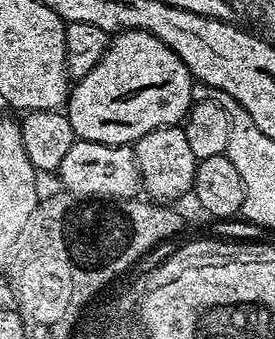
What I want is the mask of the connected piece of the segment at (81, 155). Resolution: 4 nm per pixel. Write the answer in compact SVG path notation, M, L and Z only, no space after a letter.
M77 139L71 146L71 151L63 157L56 175L61 176L60 187L64 191L86 198L132 200L143 188L141 171L133 149L123 144L100 144Z

